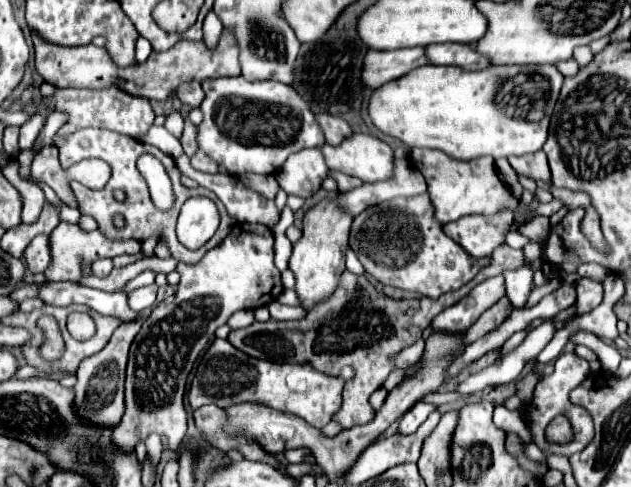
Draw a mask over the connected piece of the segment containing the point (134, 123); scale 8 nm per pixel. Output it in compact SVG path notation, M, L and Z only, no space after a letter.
M73 89L57 91L57 95L53 99L47 99L45 105L51 109L69 113L69 123L63 129L59 129L61 137L71 135L73 131L83 129L83 127L97 127L97 129L117 131L117 133L129 135L133 139L141 139L155 121L155 113L147 99L131 97L119 89L113 89L113 91L73 91Z

